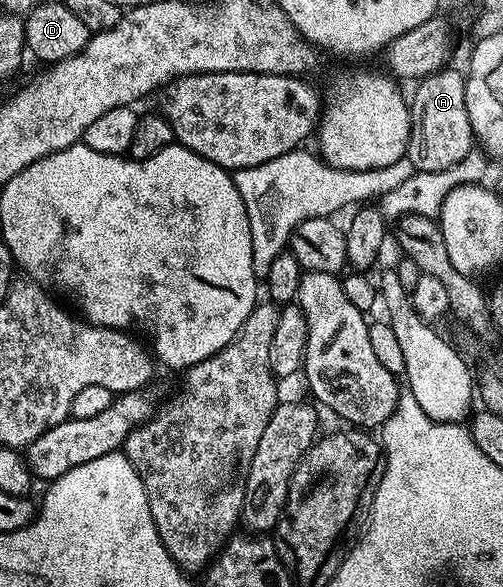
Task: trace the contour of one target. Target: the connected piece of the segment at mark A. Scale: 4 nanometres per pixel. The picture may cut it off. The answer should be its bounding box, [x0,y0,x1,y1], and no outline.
[406,70,474,173]

